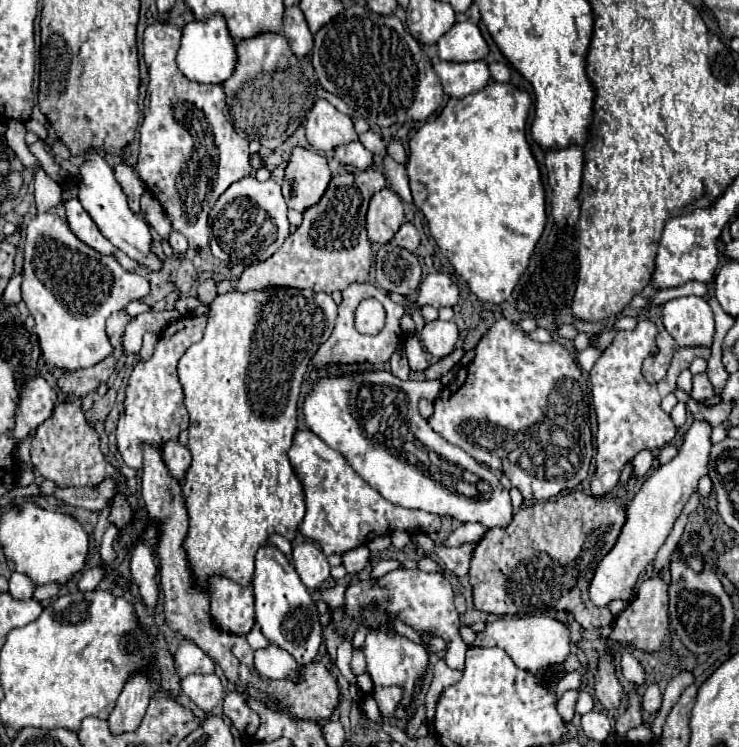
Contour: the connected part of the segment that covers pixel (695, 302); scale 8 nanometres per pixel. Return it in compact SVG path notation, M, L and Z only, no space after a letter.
M679 297L665 303L663 325L679 347L713 345L715 319L705 297Z

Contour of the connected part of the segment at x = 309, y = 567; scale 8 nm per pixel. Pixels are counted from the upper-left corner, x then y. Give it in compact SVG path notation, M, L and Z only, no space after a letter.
M305 541L305 543L293 547L293 565L295 565L301 581L305 583L305 587L311 593L317 591L329 579L327 557L311 541Z

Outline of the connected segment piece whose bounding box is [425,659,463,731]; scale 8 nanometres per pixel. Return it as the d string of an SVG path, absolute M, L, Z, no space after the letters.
M439 659L437 661L437 665L435 665L435 671L433 671L433 683L431 683L431 687L429 687L429 691L427 691L427 697L425 697L425 707L427 707L427 727L429 727L429 731L433 731L433 723L435 723L435 705L437 705L437 699L439 699L439 695L441 695L441 691L445 689L445 687L449 687L449 685L453 685L455 681L459 681L461 679L461 671L453 671L453 669L449 669L447 665L445 665L445 669L443 669L443 665L445 665L445 661L443 659Z

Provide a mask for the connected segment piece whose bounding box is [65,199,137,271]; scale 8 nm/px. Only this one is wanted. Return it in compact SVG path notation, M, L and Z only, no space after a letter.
M69 199L69 201L65 203L65 209L67 209L67 223L69 223L71 231L73 231L83 243L87 243L89 247L93 247L93 249L99 251L101 255L113 255L113 257L121 263L121 267L127 269L127 271L133 271L133 269L137 267L137 263L135 263L131 257L127 257L121 249L117 249L115 245L111 245L111 243L101 235L101 231L97 229L97 225L95 225L93 219L89 217L89 213L81 207L79 199Z

